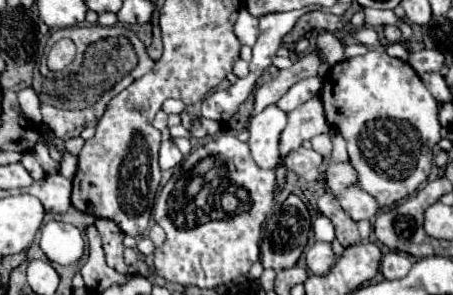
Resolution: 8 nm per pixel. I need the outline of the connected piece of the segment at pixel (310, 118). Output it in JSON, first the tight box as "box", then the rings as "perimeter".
{"box":[275,99,331,191],"perimeter":[[[311,99],[307,103],[303,103],[301,107],[297,107],[295,111],[289,113],[289,121],[287,127],[281,133],[279,139],[279,165],[275,167],[275,189],[281,191],[287,179],[287,167],[285,167],[285,157],[301,147],[303,139],[313,139],[315,135],[321,133],[329,133],[331,127],[327,127],[327,119],[323,119],[323,109],[319,109],[319,99]]]}

